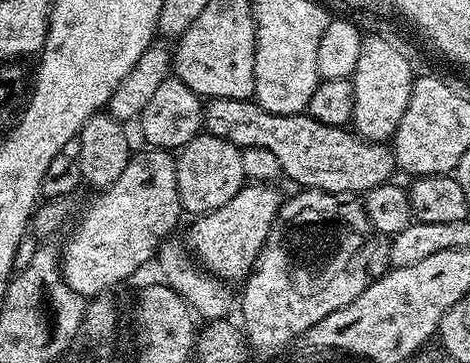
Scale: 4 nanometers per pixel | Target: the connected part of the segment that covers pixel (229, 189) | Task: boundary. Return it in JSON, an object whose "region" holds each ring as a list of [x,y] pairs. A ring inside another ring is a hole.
{"region":[[[200,133],[194,135],[178,152],[175,160],[177,169],[177,193],[179,205],[188,216],[208,215],[211,211],[221,209],[245,185],[241,169],[242,150],[237,145],[225,141],[216,135]]]}

